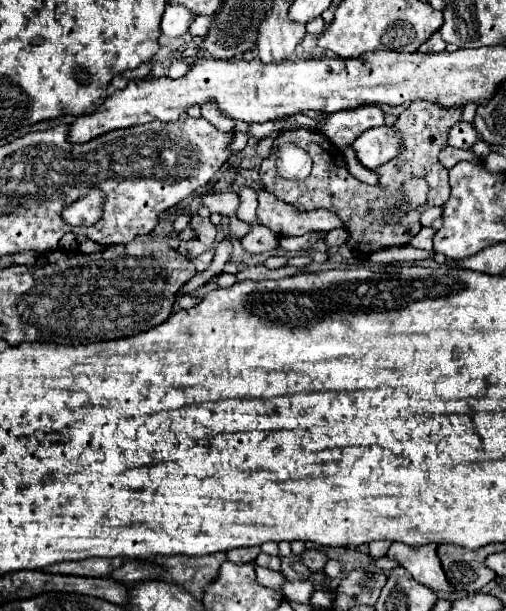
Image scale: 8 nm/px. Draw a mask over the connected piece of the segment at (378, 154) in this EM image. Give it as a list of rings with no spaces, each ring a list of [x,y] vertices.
[[[380,126],[366,130],[366,134],[362,134],[352,148],[364,168],[376,170],[396,158],[400,154],[400,146],[402,138],[398,130],[394,126]]]

